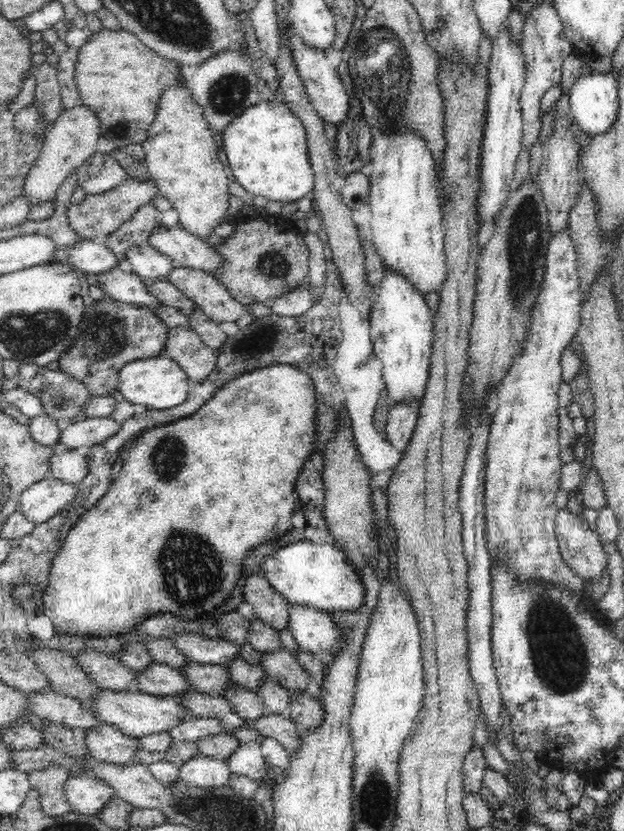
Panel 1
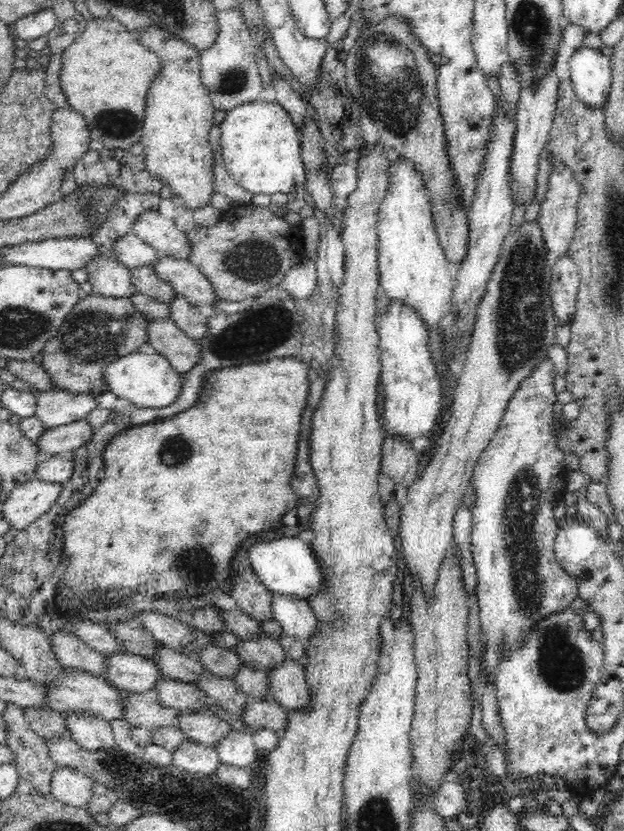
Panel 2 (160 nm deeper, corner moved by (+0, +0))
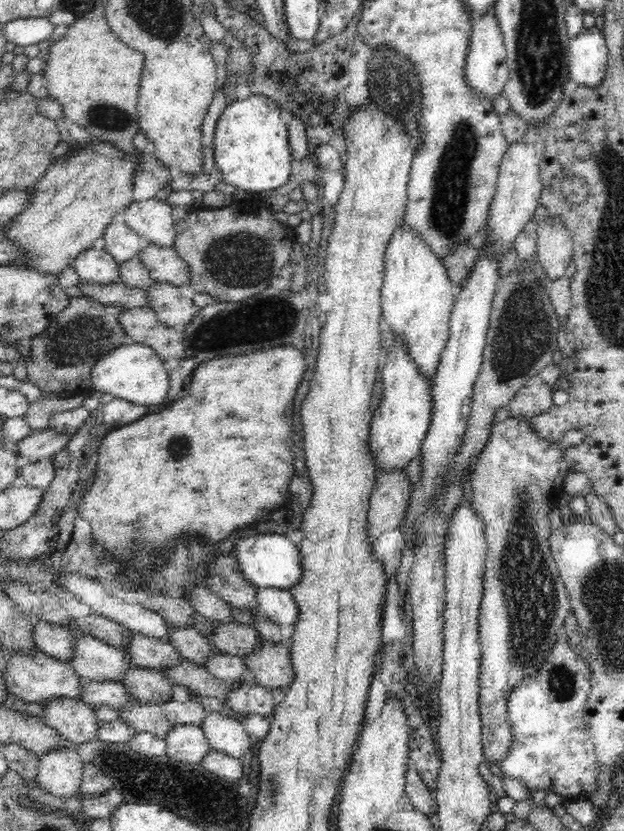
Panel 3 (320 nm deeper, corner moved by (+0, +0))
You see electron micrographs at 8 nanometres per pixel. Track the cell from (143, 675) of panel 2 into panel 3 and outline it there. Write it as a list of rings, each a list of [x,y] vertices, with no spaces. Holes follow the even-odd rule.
[[[80,635],[73,642],[69,665],[74,672],[95,681],[120,681],[128,669],[136,667],[118,648],[90,635]]]

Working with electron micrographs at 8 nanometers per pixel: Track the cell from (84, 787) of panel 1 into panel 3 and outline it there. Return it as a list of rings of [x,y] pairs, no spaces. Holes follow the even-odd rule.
[[[52,750],[40,757],[37,784],[60,798],[76,796],[81,790],[85,766],[75,750]]]

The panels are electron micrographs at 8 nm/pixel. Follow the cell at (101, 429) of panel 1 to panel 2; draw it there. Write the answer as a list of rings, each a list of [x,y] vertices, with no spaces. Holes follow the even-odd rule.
[[[85,420],[46,429],[40,438],[37,438],[37,449],[52,457],[66,450],[75,451],[91,439],[93,430]]]

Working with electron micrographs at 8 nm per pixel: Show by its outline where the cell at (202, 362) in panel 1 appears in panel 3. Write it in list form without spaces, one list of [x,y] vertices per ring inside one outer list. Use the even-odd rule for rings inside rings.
[[[149,307],[123,310],[118,321],[129,341],[153,348],[163,361],[185,357],[182,330],[160,323]]]

